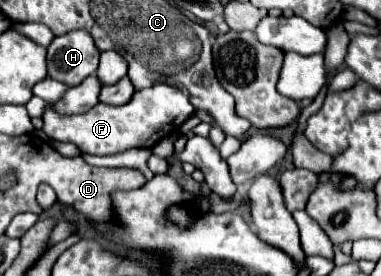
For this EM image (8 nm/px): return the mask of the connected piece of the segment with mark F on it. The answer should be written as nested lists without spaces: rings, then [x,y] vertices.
[[[45,78],[33,86],[33,96],[47,102],[43,112],[43,132],[57,142],[71,142],[79,150],[97,156],[119,154],[131,148],[153,148],[161,138],[177,132],[181,124],[195,112],[187,94],[183,94],[177,86],[155,84],[151,88],[137,90],[123,106],[97,104],[85,114],[59,114],[53,106],[63,98],[65,90],[69,88],[63,82],[53,82],[53,78]]]

